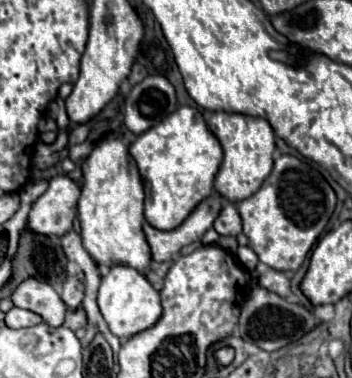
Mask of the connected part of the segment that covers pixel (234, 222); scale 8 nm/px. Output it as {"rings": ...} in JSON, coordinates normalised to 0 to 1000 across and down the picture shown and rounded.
{"rings":[[[636,537],[625,569],[608,585],[608,606],[625,622],[665,622],[665,627],[688,611],[682,569],[676,569],[676,558],[670,558],[670,548],[659,537]]]}

